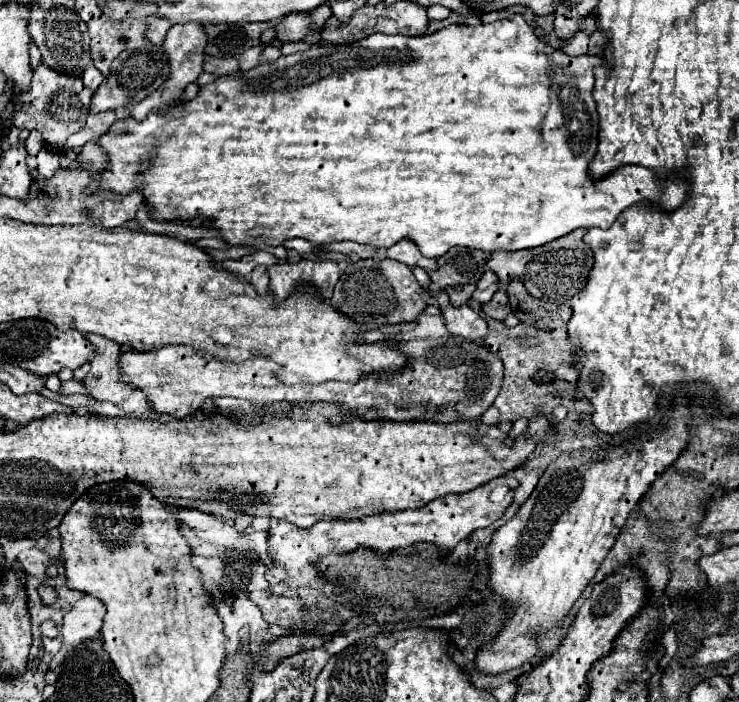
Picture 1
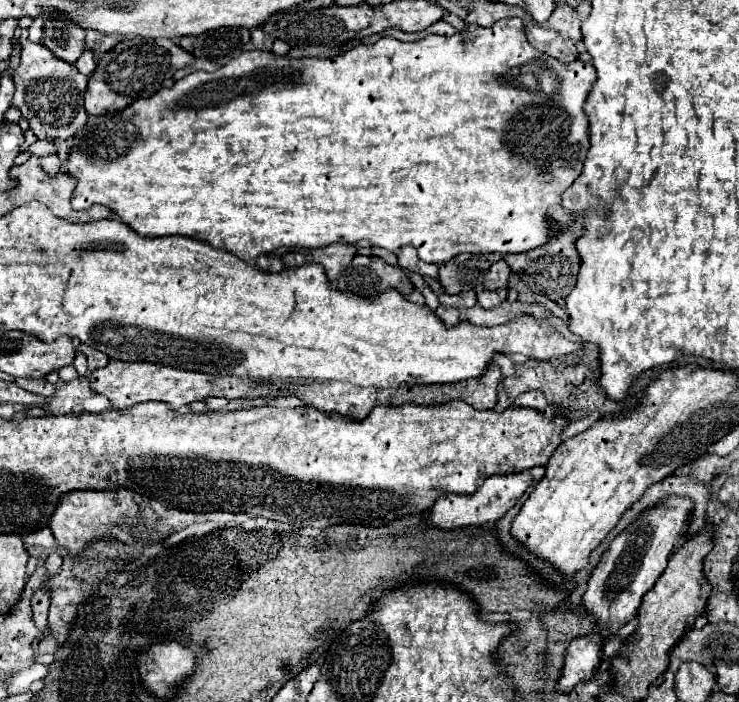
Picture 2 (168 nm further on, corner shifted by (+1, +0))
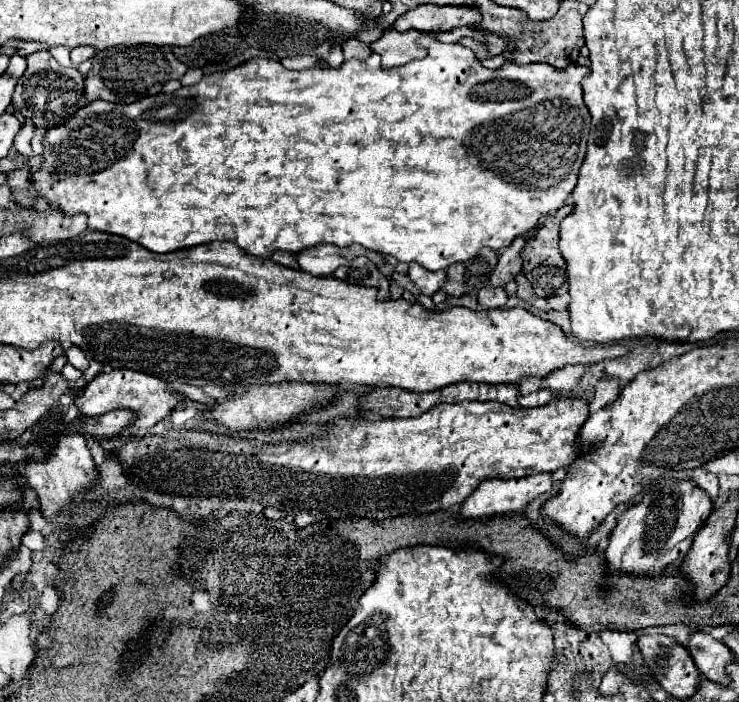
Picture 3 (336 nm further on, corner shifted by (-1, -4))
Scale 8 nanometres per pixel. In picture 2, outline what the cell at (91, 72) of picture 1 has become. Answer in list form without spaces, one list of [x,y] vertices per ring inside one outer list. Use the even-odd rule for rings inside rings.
[[[85,49],[85,51],[81,53],[81,57],[77,59],[75,67],[77,67],[77,69],[83,73],[83,75],[89,75],[89,73],[93,73],[93,67],[95,67],[95,59],[93,59],[93,53],[91,53],[89,49]]]

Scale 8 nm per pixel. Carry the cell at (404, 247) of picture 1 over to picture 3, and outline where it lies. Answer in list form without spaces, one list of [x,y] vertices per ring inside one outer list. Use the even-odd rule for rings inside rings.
[[[409,263],[409,277],[423,295],[433,295],[445,283],[445,271],[427,271],[419,263]]]

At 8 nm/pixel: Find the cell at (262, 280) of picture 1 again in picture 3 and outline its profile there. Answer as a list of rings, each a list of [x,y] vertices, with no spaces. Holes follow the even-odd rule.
[[[277,251],[275,255],[271,255],[271,259],[273,259],[275,263],[279,263],[279,265],[285,265],[285,267],[291,267],[291,269],[299,269],[299,265],[297,265],[297,261],[295,261],[295,257],[293,257],[291,253]]]

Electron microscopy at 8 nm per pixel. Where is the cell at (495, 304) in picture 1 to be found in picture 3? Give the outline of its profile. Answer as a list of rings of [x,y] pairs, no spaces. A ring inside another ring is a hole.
[[[485,287],[479,291],[477,299],[479,299],[479,305],[483,309],[497,309],[497,307],[503,307],[507,303],[507,293],[503,287],[497,287],[497,289]]]

